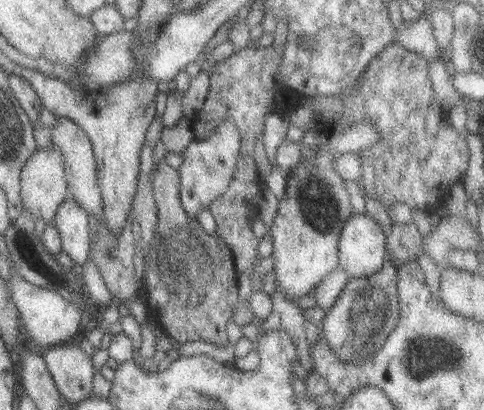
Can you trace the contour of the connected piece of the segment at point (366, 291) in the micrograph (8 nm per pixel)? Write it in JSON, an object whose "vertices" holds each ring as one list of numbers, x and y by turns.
{"vertices":[[384,261,382,267,372,275,348,278,338,297,324,313,320,338,329,345,336,359,340,363,358,363,370,359,399,318,396,265]]}

